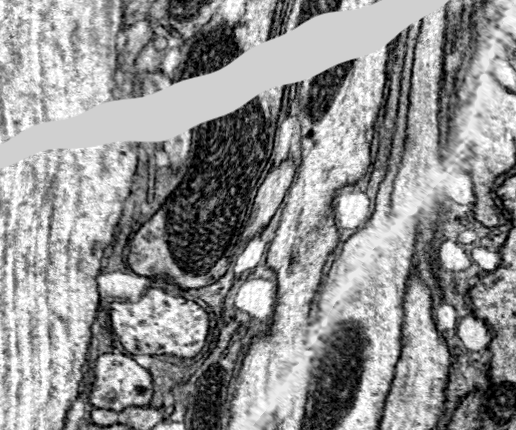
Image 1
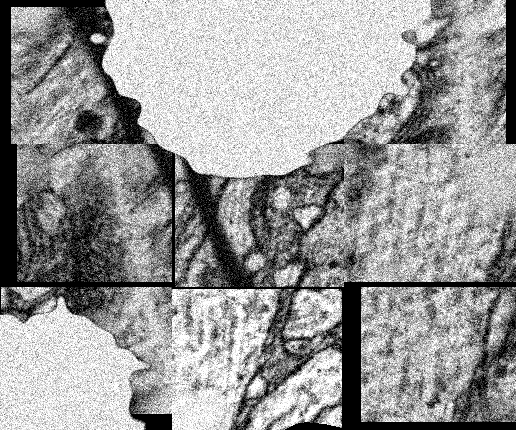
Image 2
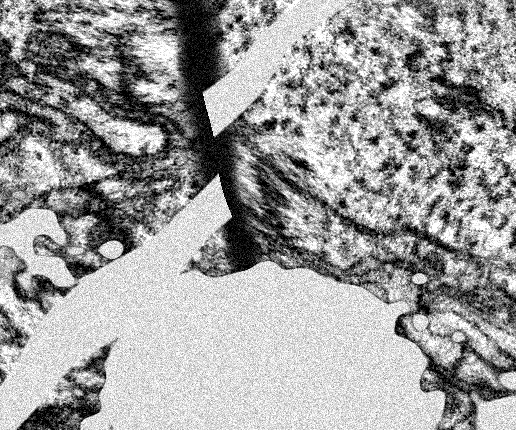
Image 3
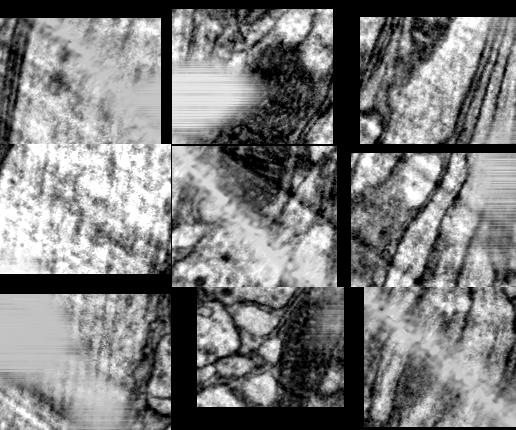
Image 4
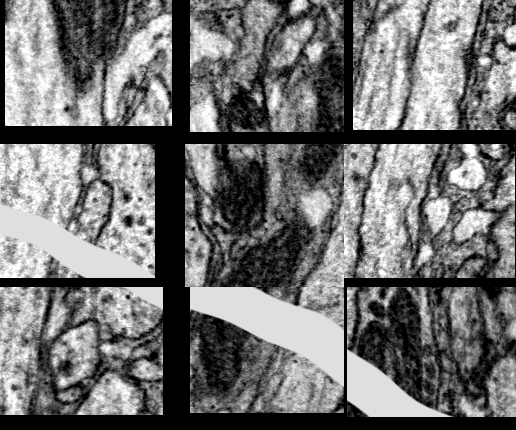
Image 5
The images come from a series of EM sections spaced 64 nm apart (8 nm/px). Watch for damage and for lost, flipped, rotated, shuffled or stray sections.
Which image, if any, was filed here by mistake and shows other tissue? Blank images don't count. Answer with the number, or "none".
3

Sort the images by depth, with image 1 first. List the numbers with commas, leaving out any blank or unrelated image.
1, 4, 2, 5

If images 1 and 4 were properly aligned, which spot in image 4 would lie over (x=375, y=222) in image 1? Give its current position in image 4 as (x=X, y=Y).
(x=442, y=192)

